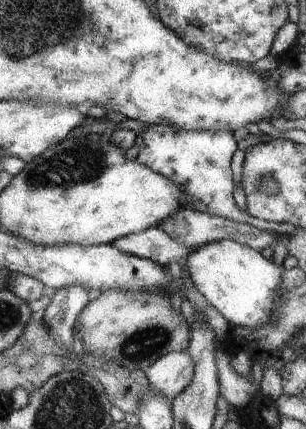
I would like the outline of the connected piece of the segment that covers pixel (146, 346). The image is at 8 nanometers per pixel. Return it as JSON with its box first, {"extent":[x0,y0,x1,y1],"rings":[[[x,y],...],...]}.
{"extent":[74,291,190,371],"rings":[[[123,291],[102,292],[97,298],[91,299],[78,314],[74,324],[74,332],[79,334],[85,352],[95,357],[103,357],[115,361],[119,366],[134,371],[145,370],[153,361],[169,352],[183,352],[190,344],[190,329],[181,314],[175,314],[170,305],[170,294],[162,293],[126,293]]]}

